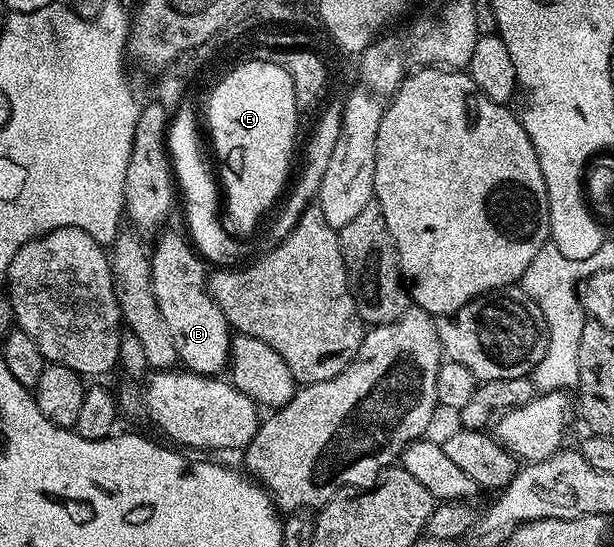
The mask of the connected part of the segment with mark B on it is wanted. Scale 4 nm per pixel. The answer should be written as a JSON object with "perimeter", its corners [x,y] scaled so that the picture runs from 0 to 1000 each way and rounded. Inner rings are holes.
{"perimeter":[[[274,420],[254,437],[256,452],[246,457],[249,532],[259,570],[265,570],[272,607],[279,607],[279,622],[285,622],[293,667],[309,684],[358,686],[373,665],[375,592],[340,537],[336,481],[300,426]]]}

